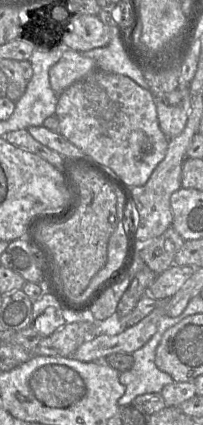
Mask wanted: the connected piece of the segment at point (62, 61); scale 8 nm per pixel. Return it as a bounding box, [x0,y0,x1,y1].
[49,49,98,96]

